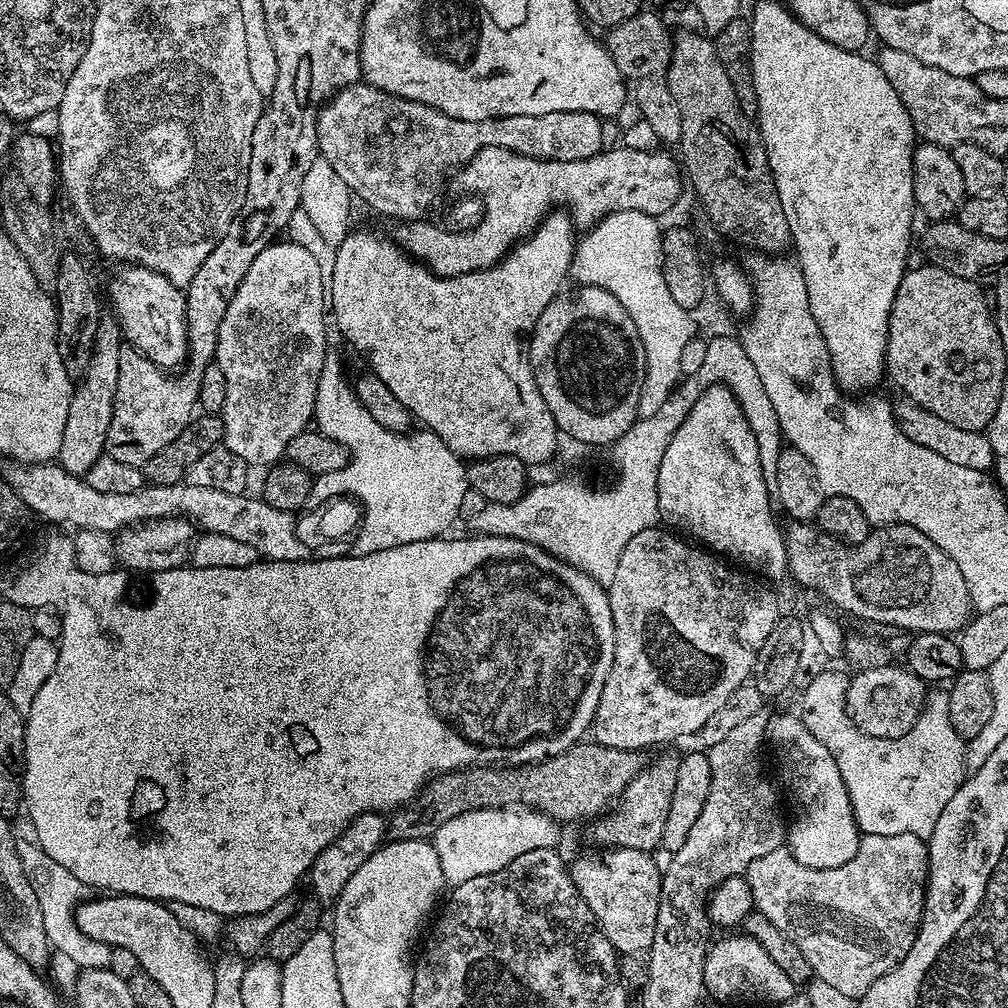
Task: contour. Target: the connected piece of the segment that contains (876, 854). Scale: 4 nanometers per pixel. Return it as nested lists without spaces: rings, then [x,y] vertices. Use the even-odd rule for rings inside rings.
[[[914,834],[861,835],[858,854],[854,854],[854,858],[850,858],[850,862],[830,870],[802,866],[802,862],[795,860],[787,847],[782,847],[778,850],[770,850],[770,854],[762,854],[762,858],[754,858],[754,862],[750,862],[748,867],[746,879],[752,891],[755,911],[766,914],[766,918],[770,918],[770,922],[774,922],[774,926],[778,926],[778,930],[782,930],[784,937],[792,940],[794,946],[798,946],[798,950],[802,950],[802,954],[806,954],[806,962],[810,962],[813,977],[834,986],[834,990],[838,990],[841,994],[859,998],[866,994],[866,990],[870,990],[870,986],[874,986],[874,982],[878,978],[882,978],[891,968],[898,966],[898,962],[902,962],[906,958],[906,954],[910,954],[910,946],[914,946],[914,938],[918,934],[924,913],[924,889],[928,883],[928,845],[925,837]]]

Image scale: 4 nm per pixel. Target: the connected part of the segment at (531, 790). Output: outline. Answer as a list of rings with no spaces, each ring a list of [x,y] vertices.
[[[581,742],[568,748],[562,754],[534,764],[461,768],[458,772],[445,772],[443,776],[429,779],[428,783],[420,789],[418,802],[395,809],[387,821],[386,828],[392,840],[426,840],[435,837],[436,831],[446,822],[450,822],[450,818],[456,818],[458,814],[466,814],[478,808],[507,808],[509,806],[537,809],[547,813],[553,820],[564,826],[574,823],[575,820],[591,822],[603,817],[620,799],[628,783],[645,768],[644,756],[645,753],[640,750],[631,752],[602,746],[595,742]]]

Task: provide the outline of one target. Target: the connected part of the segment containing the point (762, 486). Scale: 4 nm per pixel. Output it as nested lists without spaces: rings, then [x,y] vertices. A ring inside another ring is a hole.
[[[711,384],[701,392],[690,414],[686,414],[682,426],[678,426],[674,438],[670,438],[666,454],[662,454],[662,466],[658,466],[660,520],[665,525],[673,524],[668,525],[673,529],[681,528],[676,529],[681,533],[689,532],[684,533],[689,537],[697,536],[692,538],[699,541],[705,549],[729,561],[741,560],[749,573],[757,572],[752,574],[757,577],[765,576],[760,577],[765,581],[780,580],[788,572],[788,545],[785,533],[782,528],[780,532],[775,518],[772,517],[774,500],[770,495],[769,477],[767,480],[764,476],[767,475],[760,461],[760,447],[736,395],[722,384]]]

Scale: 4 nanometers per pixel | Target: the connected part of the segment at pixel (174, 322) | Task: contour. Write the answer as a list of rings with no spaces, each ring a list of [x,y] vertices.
[[[124,264],[117,268],[120,269],[108,280],[108,300],[116,311],[114,319],[120,326],[121,337],[159,368],[179,369],[188,358],[185,293],[162,274],[141,264]]]

